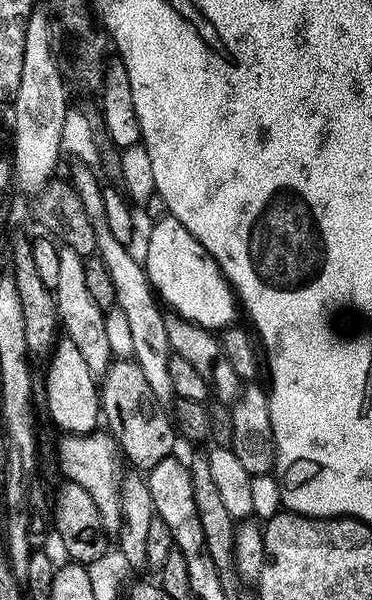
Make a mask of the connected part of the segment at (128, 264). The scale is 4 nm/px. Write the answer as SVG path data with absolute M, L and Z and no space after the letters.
M80 164L77 167L72 178L70 177L70 184L82 201L82 206L86 209L86 214L90 217L95 230L96 256L104 261L106 272L110 272L110 280L114 280L115 309L121 310L126 316L126 321L130 323L130 333L134 344L132 358L138 364L138 368L142 368L156 399L165 408L171 407L176 393L174 383L170 381L170 360L173 353L170 348L170 336L166 336L168 318L150 284L148 274L144 271L141 259L137 255L135 258L130 254L132 252L129 247L119 244L118 240L111 235L105 216L104 188L103 185L100 186L94 174L96 172L87 165Z

